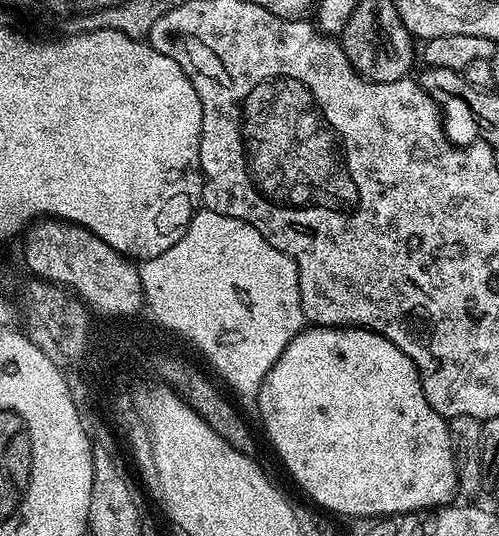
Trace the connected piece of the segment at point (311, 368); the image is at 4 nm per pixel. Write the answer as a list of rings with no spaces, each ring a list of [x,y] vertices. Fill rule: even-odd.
[[[305,327],[293,338],[290,346],[286,346],[286,350],[282,350],[278,362],[274,362],[274,366],[270,366],[260,391],[254,397],[254,403],[260,407],[260,420],[264,423],[264,428],[268,431],[268,440],[276,447],[281,462],[288,467],[288,472],[296,479],[297,486],[318,507],[328,511],[325,513],[335,514],[337,517],[399,516],[401,512],[423,512],[445,507],[453,503],[454,497],[457,495],[456,459],[452,449],[452,439],[448,433],[448,420],[436,413],[430,406],[430,402],[426,402],[420,375],[410,357],[402,354],[402,350],[398,350],[398,346],[394,346],[394,342],[390,342],[382,334],[371,332],[369,328]]]

